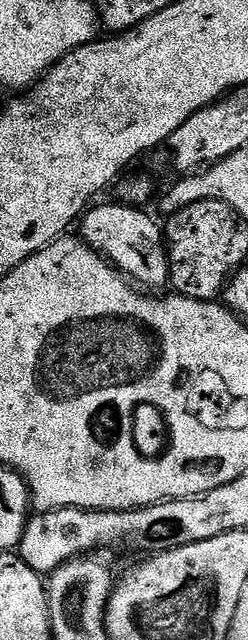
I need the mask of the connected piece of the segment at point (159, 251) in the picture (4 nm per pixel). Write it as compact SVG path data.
M123 202L115 203L97 203L85 211L78 224L83 243L87 244L96 255L104 257L113 268L123 272L129 281L135 282L141 289L156 290L152 288L164 287L167 289L170 281L164 228L156 225L155 218L147 216L143 207Z

